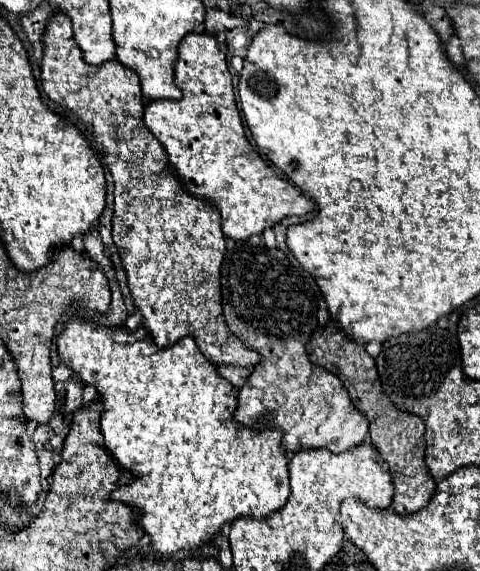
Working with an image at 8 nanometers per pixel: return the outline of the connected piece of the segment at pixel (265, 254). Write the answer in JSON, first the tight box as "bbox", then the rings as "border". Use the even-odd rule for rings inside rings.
{"bbox":[221,217,369,453],"border":[[[287,217],[281,221],[283,231],[277,231],[279,245],[275,249],[267,249],[261,235],[241,241],[245,245],[229,253],[229,261],[221,267],[225,321],[247,347],[253,347],[261,355],[239,389],[235,421],[251,427],[283,429],[283,447],[289,453],[315,447],[341,453],[365,441],[369,421],[351,403],[343,381],[307,359],[305,345],[317,327],[317,309],[323,295],[315,279],[285,245],[285,229],[299,221],[303,219]]]}

